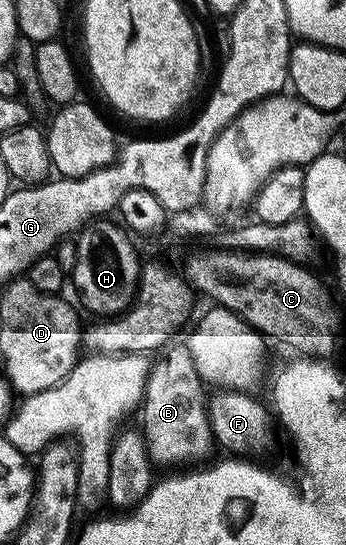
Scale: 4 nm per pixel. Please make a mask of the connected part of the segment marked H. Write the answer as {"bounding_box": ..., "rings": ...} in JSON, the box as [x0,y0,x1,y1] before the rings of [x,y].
{"bounding_box":[70,219,142,319],"rings":[[[93,219],[75,234],[76,258],[72,265],[70,261],[70,285],[80,292],[81,306],[84,304],[92,313],[101,313],[101,318],[115,319],[127,313],[136,300],[142,261],[136,258],[133,238],[115,220],[108,220],[112,219]]]}

